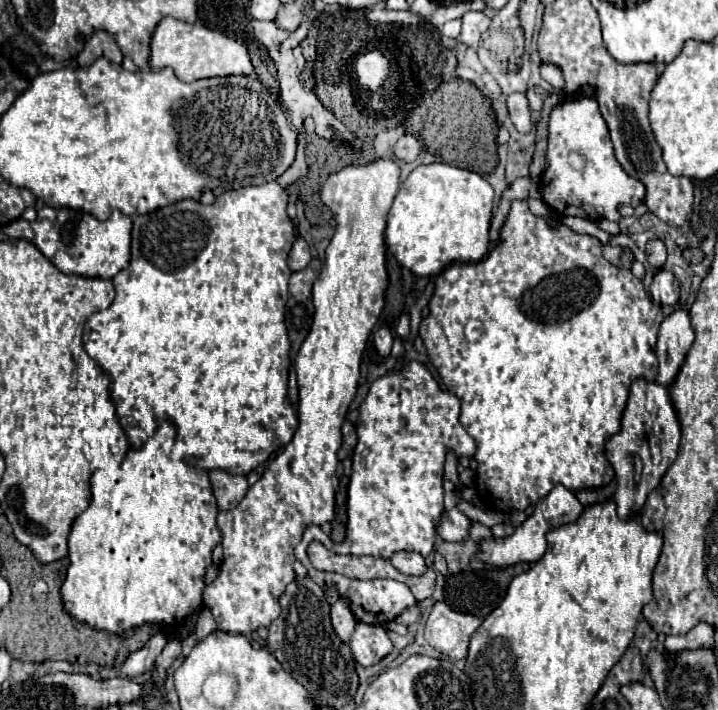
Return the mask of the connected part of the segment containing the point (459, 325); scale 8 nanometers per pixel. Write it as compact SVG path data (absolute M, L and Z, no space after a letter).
M513 201L513 203L511 203L509 215L507 215L507 219L505 219L505 223L503 223L503 227L501 227L501 231L499 231L499 245L497 245L485 259L481 259L481 261L473 263L473 265L449 265L449 269L445 269L445 271L437 277L437 281L435 281L435 291L433 291L433 299L429 301L429 315L421 321L419 335L421 335L421 339L423 339L425 347L427 347L429 361L431 361L431 365L437 369L437 373L439 373L443 385L447 387L447 391L451 391L451 393L461 401L461 417L459 417L459 421L461 421L461 425L467 429L467 433L469 433L469 435L475 439L475 443L477 443L475 461L479 463L479 467L477 467L477 485L479 485L479 487L475 487L475 489L477 489L479 497L483 499L481 503L483 503L487 509L495 509L495 511L521 509L521 511L523 511L527 505L533 505L533 503L537 503L541 497L545 497L545 495L549 493L549 489L551 489L553 485L557 485L557 483L563 483L563 487L567 487L569 491L579 491L579 489L603 487L603 485L607 485L607 483L613 479L613 467L609 465L609 461L607 461L607 457L605 457L605 441L607 441L613 433L617 433L617 431L621 429L621 415L623 415L623 409L625 409L625 405L627 405L627 393L629 393L631 383L633 383L635 379L639 379L639 377L647 377L647 379L655 379L655 377L657 377L655 343L657 343L657 333L659 333L661 321L663 321L663 311L661 311L661 307L655 305L653 299L647 295L647 291L645 291L641 279L633 277L633 273L631 273L629 269L621 269L621 267L611 265L611 263L603 257L603 253L601 253L601 243L599 243L599 239L595 239L595 237L591 237L591 235L575 233L575 231L571 231L571 229L569 229L567 225L563 225L563 223L551 225L545 217L535 217L535 215L529 211L527 201Z

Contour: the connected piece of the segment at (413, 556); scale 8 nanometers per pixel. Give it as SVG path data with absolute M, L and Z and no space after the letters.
M397 551L391 555L389 561L405 575L421 575L427 569L421 553L415 553L415 551Z

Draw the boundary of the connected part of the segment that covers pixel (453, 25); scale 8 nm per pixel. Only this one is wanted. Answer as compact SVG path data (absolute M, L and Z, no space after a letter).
M461 19L447 21L447 23L443 25L443 29L441 29L441 35L443 35L443 37L449 37L449 39L457 39L457 35L459 35L459 31L461 31L461 25L463 25Z

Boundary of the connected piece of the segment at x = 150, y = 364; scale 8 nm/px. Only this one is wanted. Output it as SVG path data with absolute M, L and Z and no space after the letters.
M265 183L261 187L243 187L237 191L221 193L215 203L201 205L193 199L185 199L173 203L169 207L161 207L149 215L133 217L133 243L131 243L131 263L127 269L119 271L113 277L115 285L115 301L107 307L107 311L95 313L83 333L83 345L87 355L107 371L111 379L111 397L117 407L117 417L121 427L127 433L131 447L143 445L151 437L151 425L155 427L157 419L167 419L177 425L177 449L185 463L199 469L223 469L229 473L247 475L257 465L269 461L273 453L285 447L299 425L297 413L287 397L287 379L289 379L289 337L285 327L285 303L287 303L287 283L291 277L291 269L287 265L287 257L295 243L293 221L287 215L287 191L277 183Z

